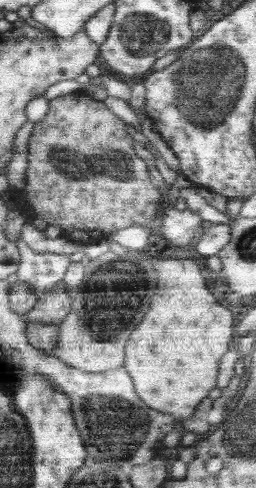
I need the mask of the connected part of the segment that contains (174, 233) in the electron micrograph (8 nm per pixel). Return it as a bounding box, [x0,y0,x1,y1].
[162,206,203,245]

